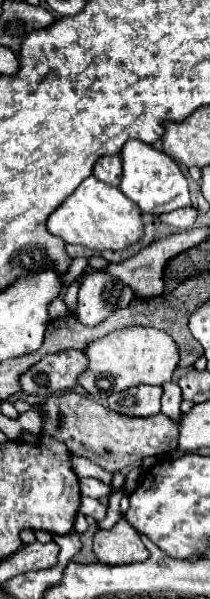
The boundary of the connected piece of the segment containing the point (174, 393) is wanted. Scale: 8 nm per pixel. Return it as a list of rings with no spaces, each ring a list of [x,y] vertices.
[[[167,382],[163,386],[163,398],[161,398],[161,412],[171,416],[173,420],[179,420],[181,418],[181,410],[179,410],[179,404],[181,404],[181,388],[175,384],[175,382]]]

